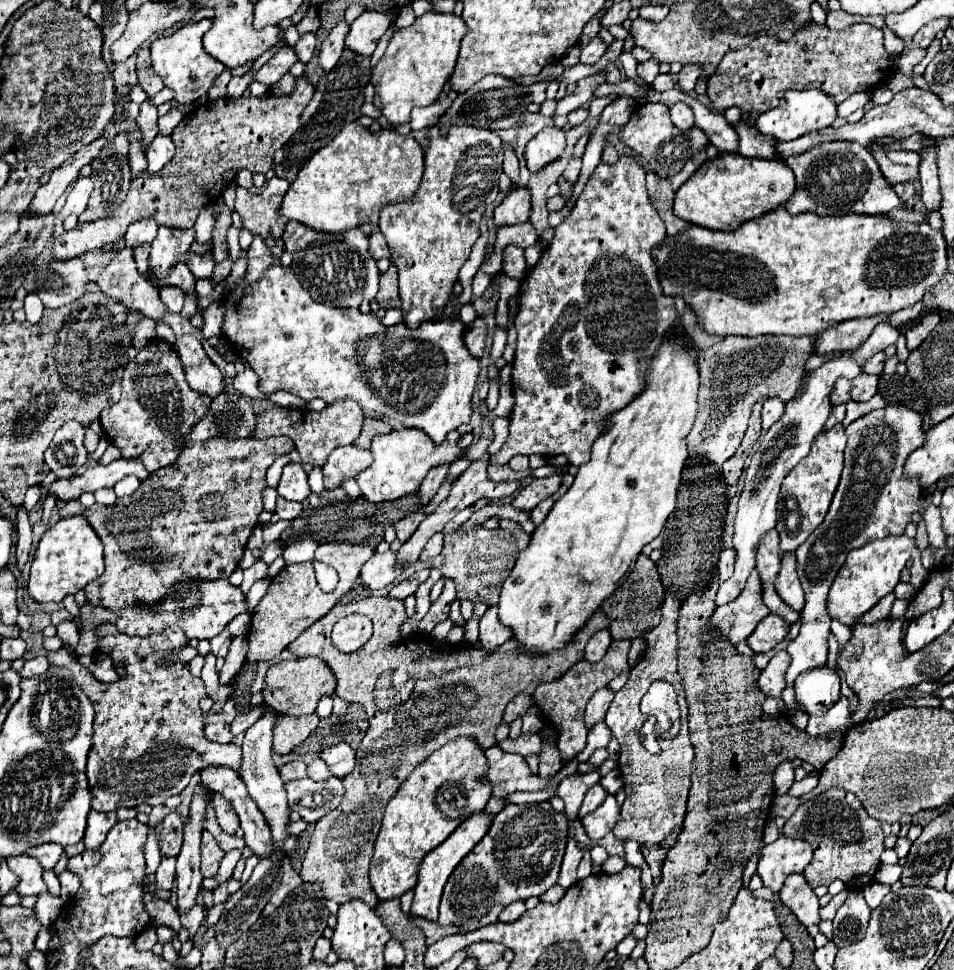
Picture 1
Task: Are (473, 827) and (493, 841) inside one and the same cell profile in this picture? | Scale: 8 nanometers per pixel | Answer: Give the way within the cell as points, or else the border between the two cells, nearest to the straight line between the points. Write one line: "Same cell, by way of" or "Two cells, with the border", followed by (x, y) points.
Two cells, with the border (449, 877), (459, 866), (459, 863), (467, 858), (467, 855), (474, 849), (474, 846), (478, 845), (483, 840), (483, 837), (487, 835), (494, 817)

